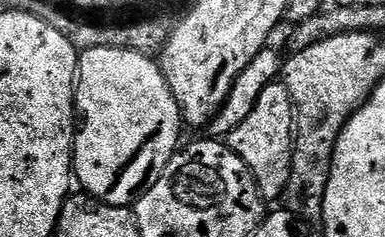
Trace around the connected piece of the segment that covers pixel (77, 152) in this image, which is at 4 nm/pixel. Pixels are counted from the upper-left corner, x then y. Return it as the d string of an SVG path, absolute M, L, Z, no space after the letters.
M92 47L78 58L78 79L74 95L80 120L74 135L73 176L85 192L109 205L133 206L134 202L164 175L168 163L180 148L184 122L182 112L153 56L116 47Z

